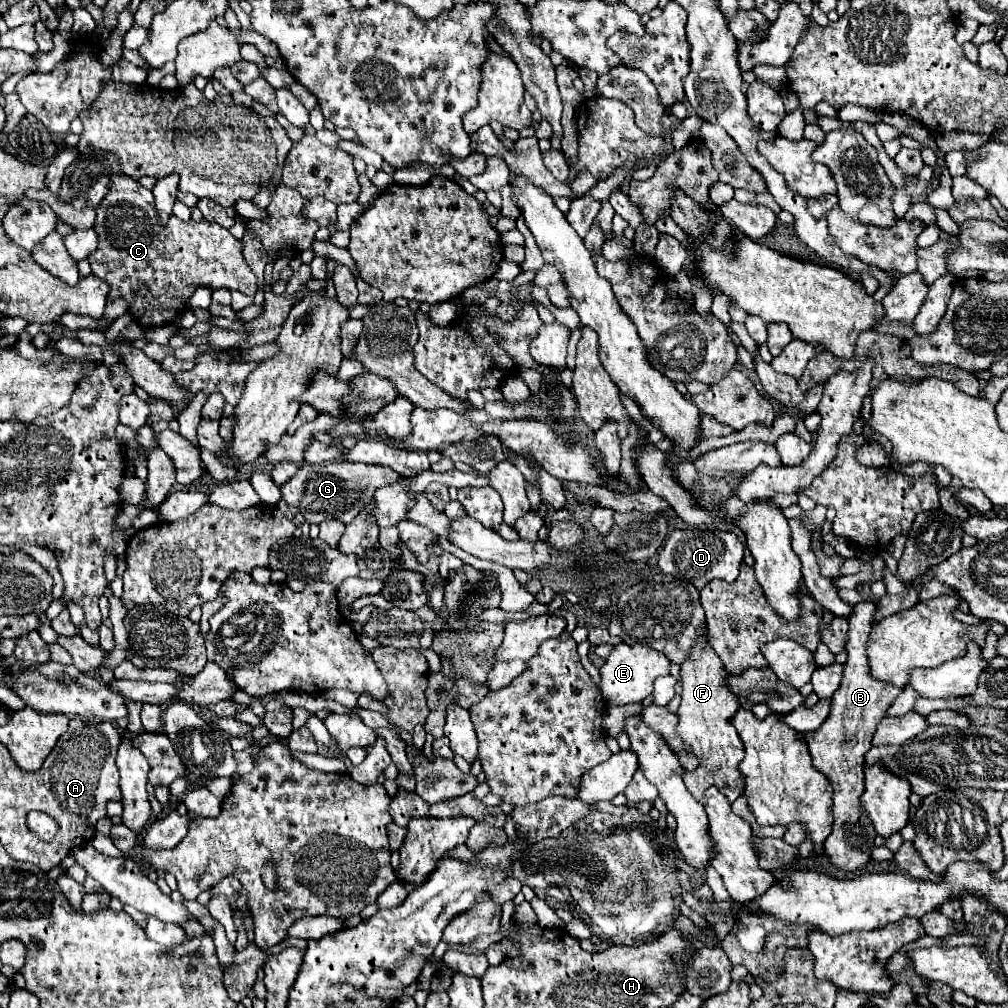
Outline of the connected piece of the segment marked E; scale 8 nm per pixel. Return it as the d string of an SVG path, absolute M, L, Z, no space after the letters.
M626 645L614 647L612 655L600 665L600 691L608 705L628 705L642 703L654 689L654 679L670 673L670 661L664 653L650 649L648 645Z

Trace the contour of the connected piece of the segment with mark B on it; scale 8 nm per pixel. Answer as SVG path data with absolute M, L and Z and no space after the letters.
M858 603L850 615L850 631L848 631L848 661L844 665L844 677L840 689L832 697L832 709L828 719L820 729L806 733L806 743L812 755L812 763L818 771L822 771L832 785L832 833L824 841L824 853L836 869L854 873L864 869L872 857L876 831L870 825L870 819L862 811L862 793L864 793L864 755L870 749L870 741L878 721L882 721L888 707L902 693L902 689L894 685L886 685L884 681L876 681L870 677L870 667L866 661L866 641L872 631L876 605L874 603Z

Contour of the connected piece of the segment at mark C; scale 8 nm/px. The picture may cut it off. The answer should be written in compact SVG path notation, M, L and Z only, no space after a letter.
M114 173L110 177L110 189L96 209L94 231L100 235L100 245L98 251L88 259L92 273L110 283L110 301L114 301L116 297L126 299L130 313L144 329L154 329L158 325L176 321L188 309L188 301L200 285L206 285L210 289L238 289L244 295L254 295L258 291L256 275L242 257L242 245L236 237L232 237L228 229L210 221L184 223L174 215L170 217L168 225L158 225L152 191L144 189L136 179L126 177L124 173Z

